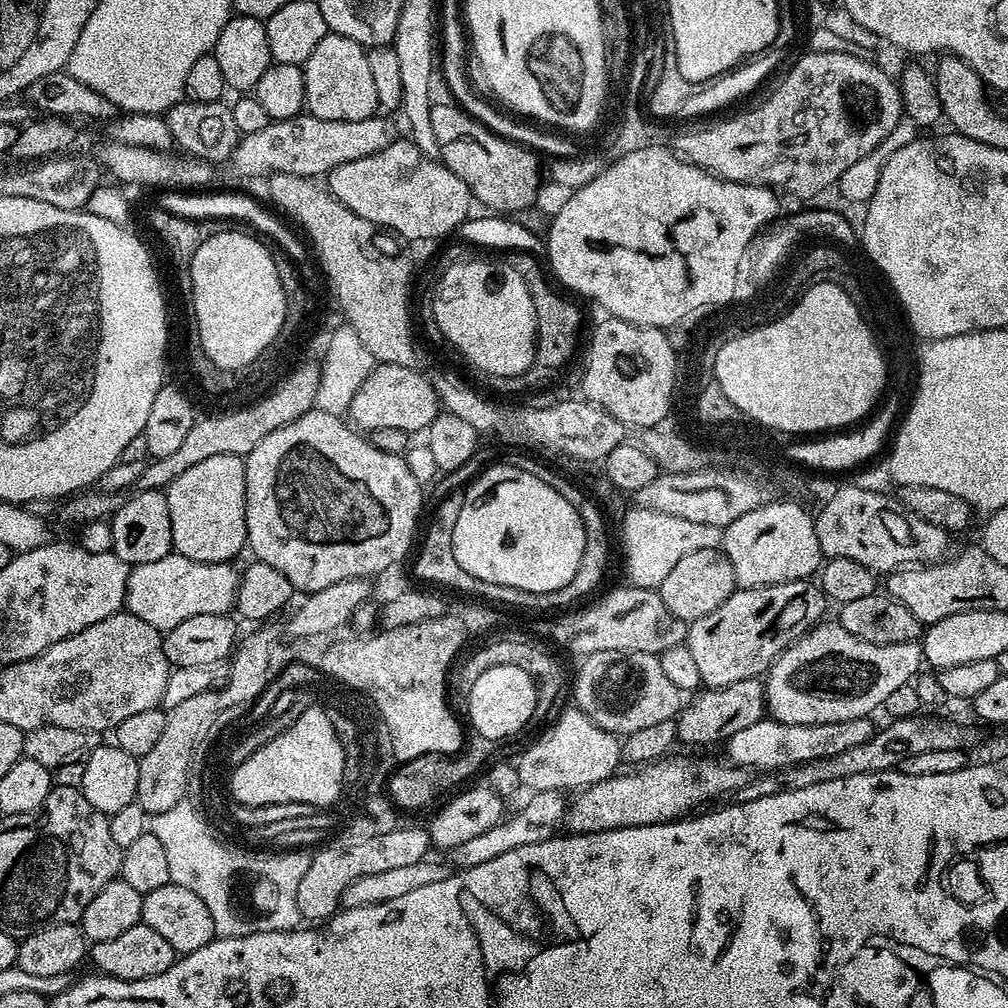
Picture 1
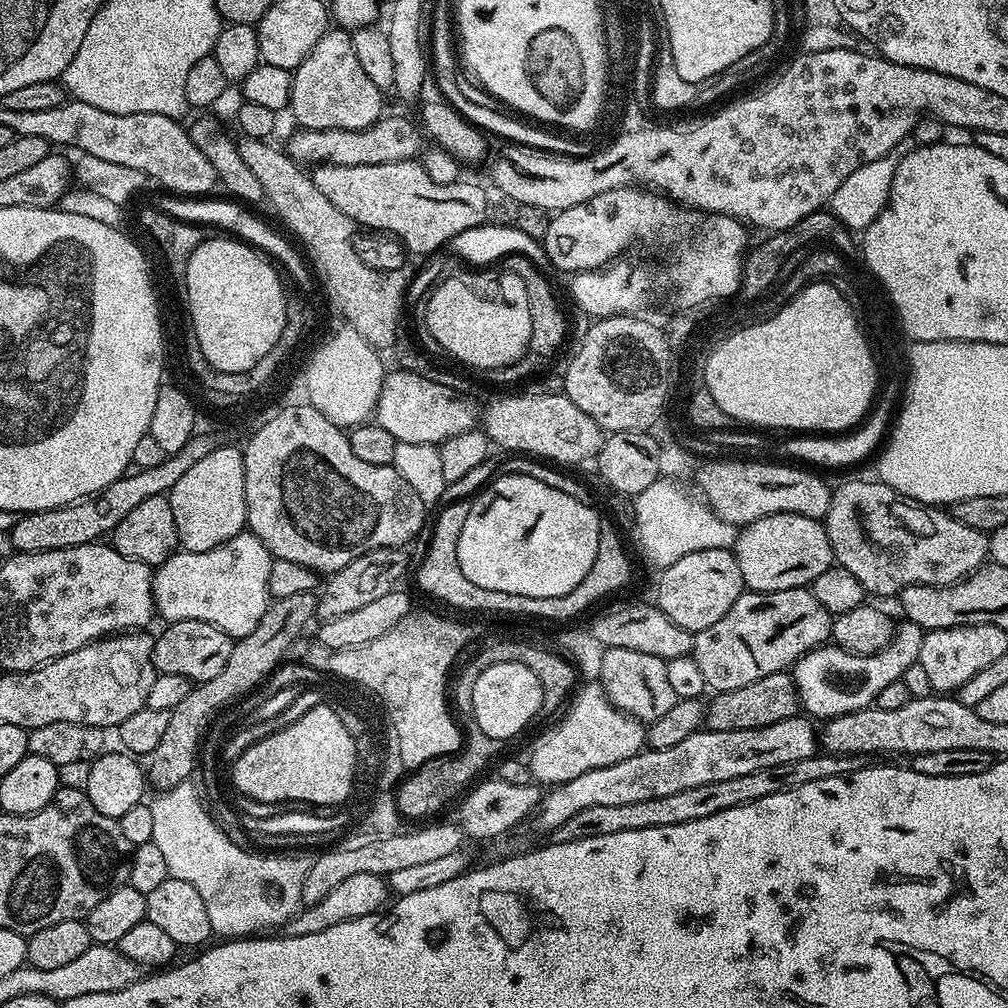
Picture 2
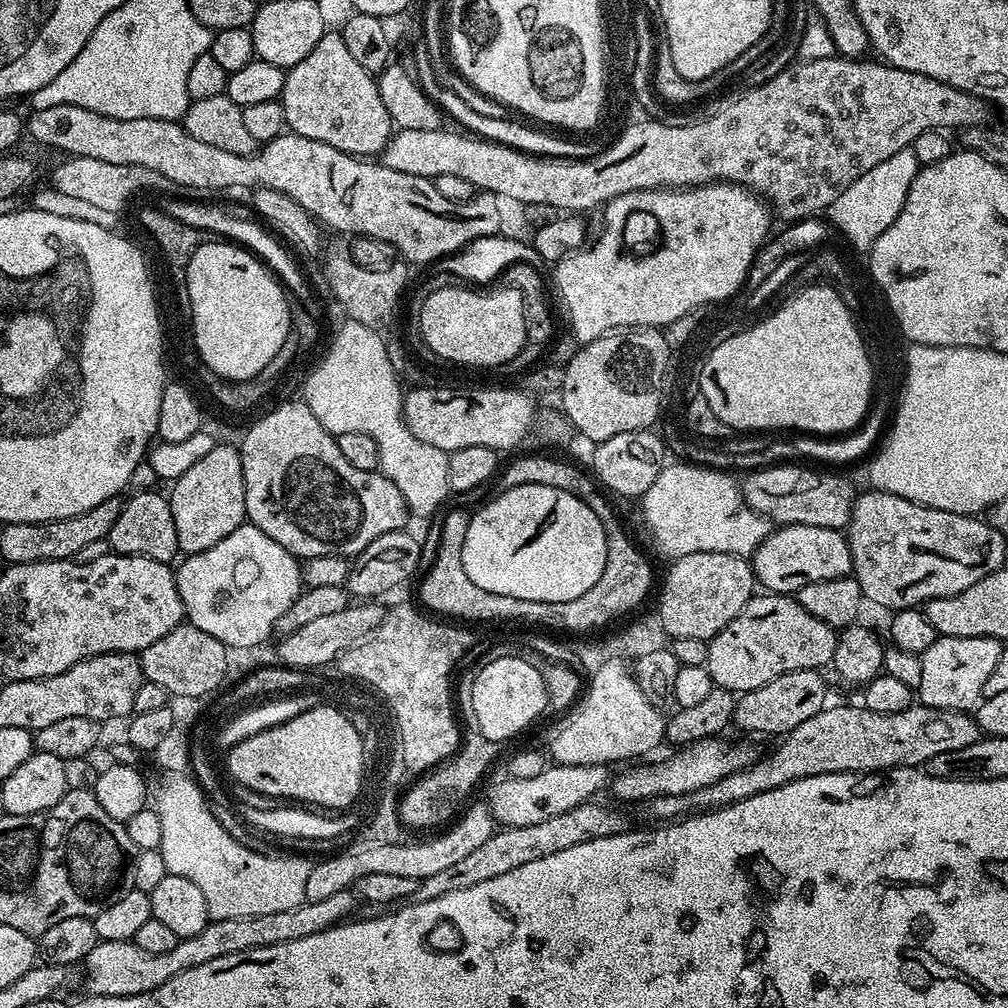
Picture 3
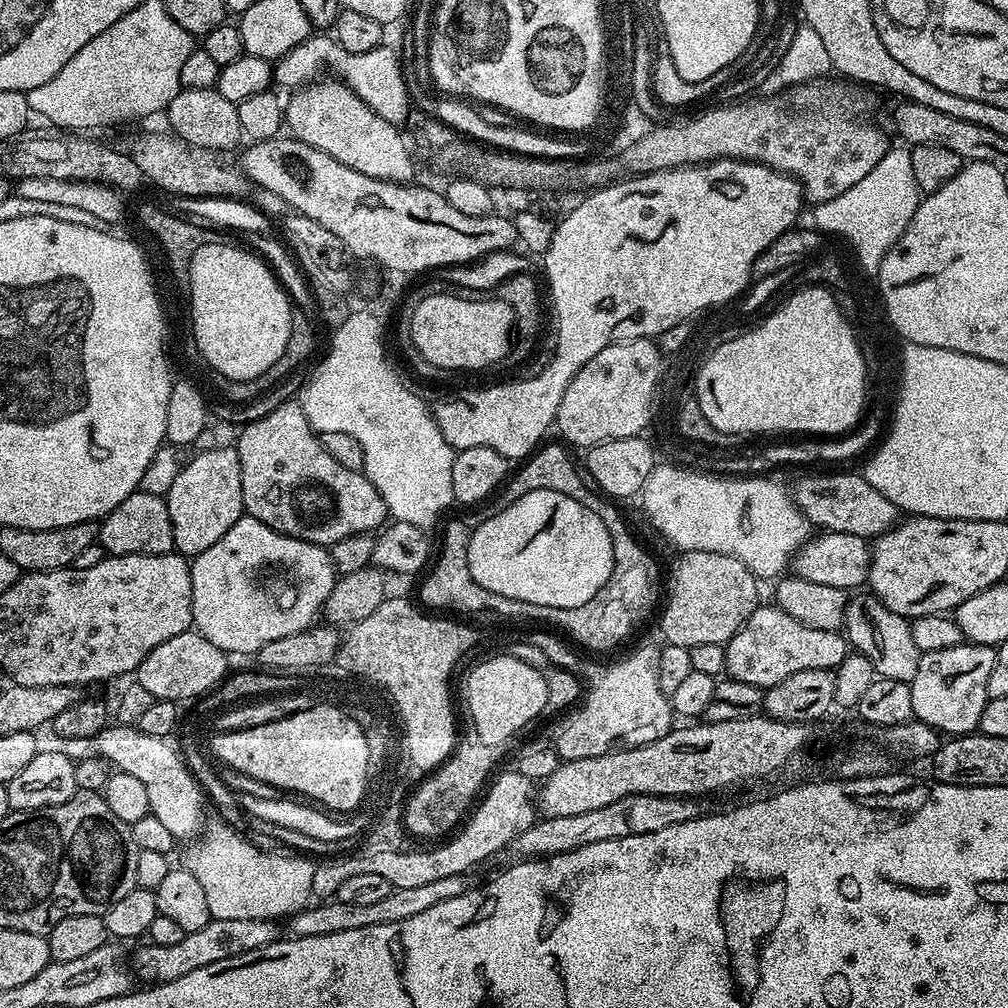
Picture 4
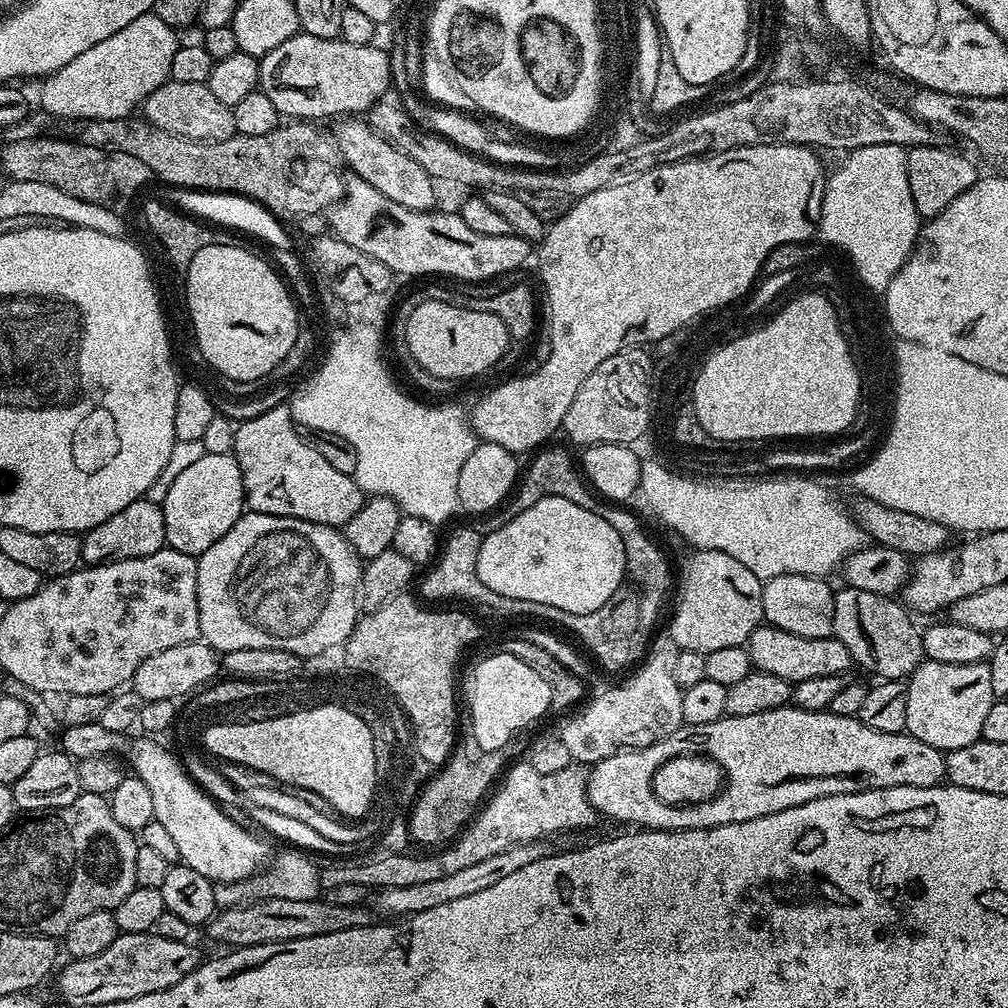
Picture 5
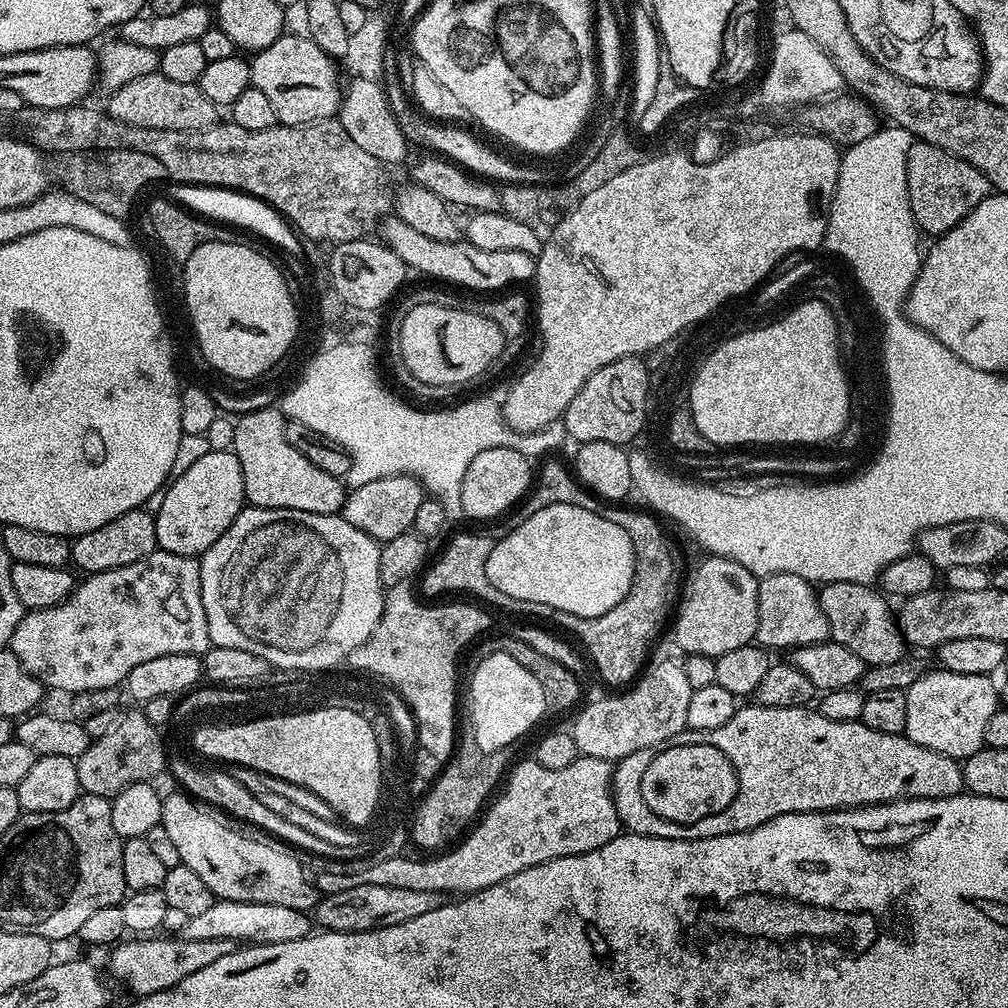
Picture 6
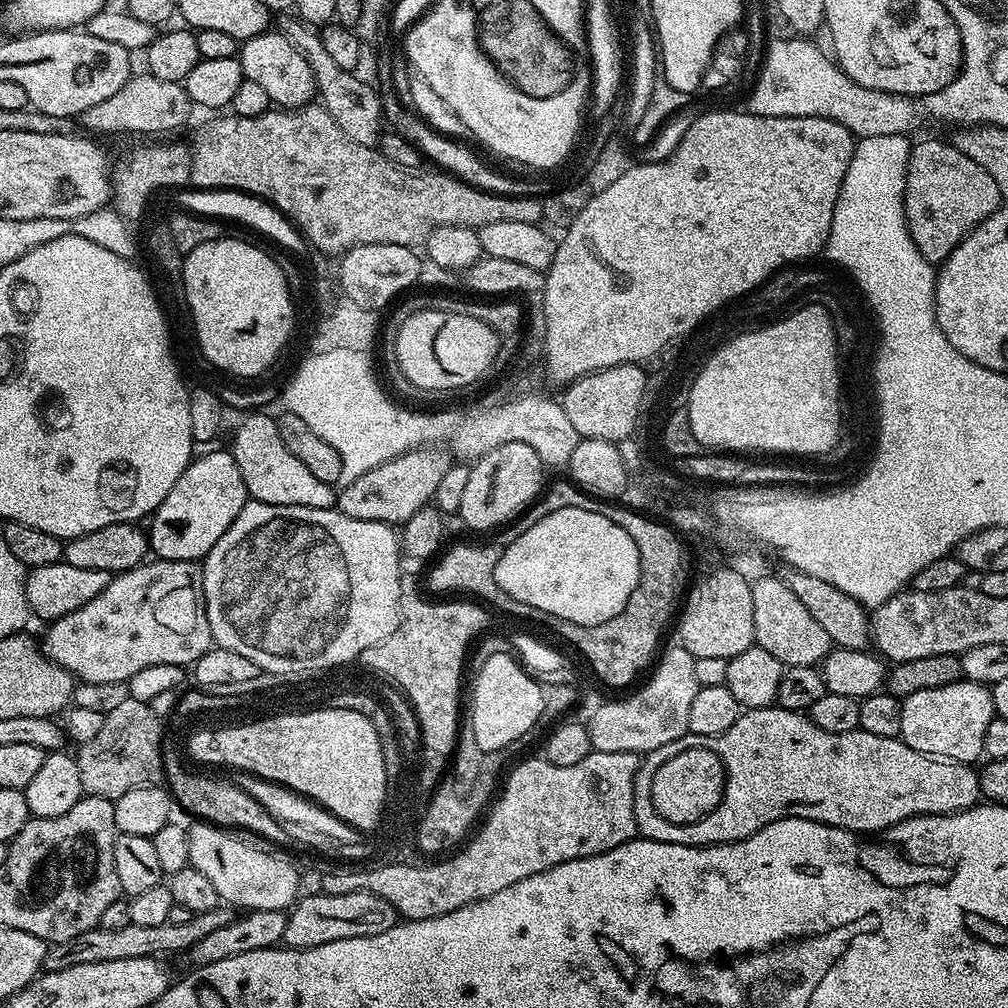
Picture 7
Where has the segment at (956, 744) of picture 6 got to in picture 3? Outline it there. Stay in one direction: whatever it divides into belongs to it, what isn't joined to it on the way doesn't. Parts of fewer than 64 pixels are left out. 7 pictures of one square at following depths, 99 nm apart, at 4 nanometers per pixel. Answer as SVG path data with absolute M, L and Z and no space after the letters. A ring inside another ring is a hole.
M942 636L919 653L922 666L919 703L938 710L971 713L984 695L986 678L994 674L1005 645L992 636Z

